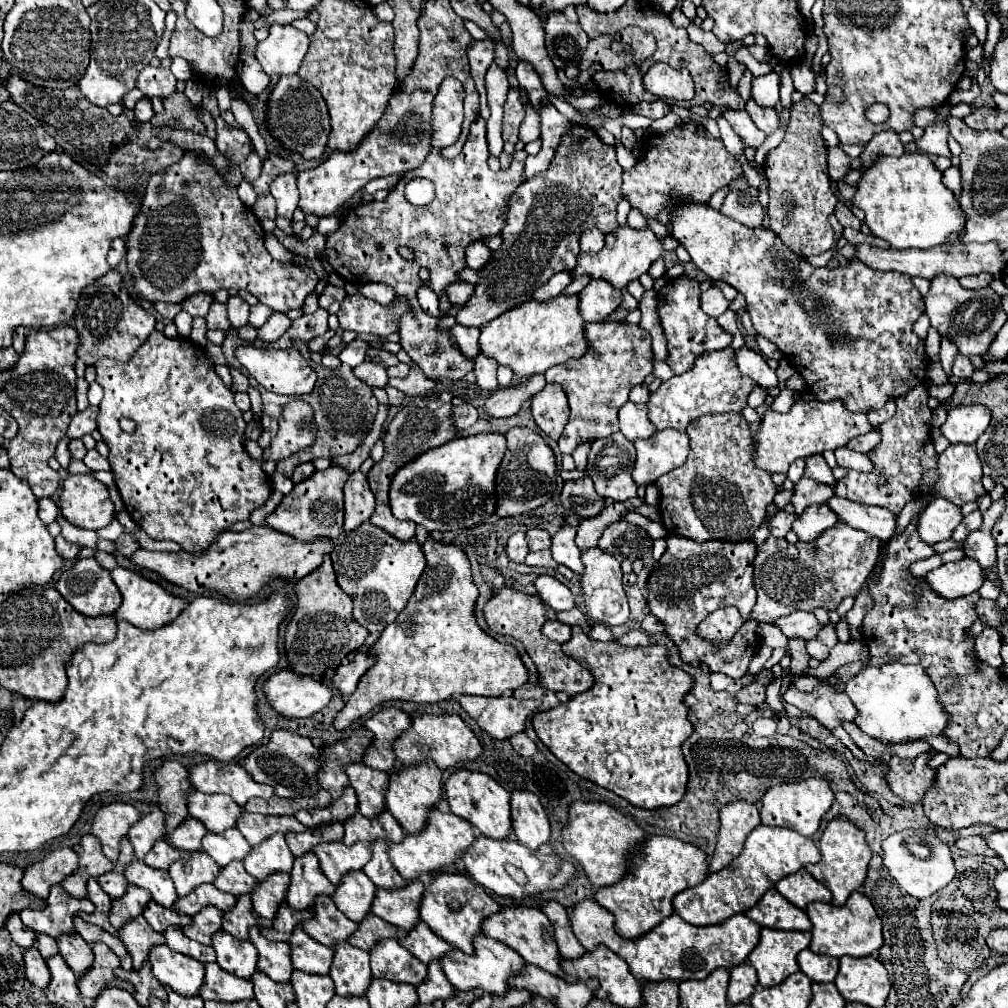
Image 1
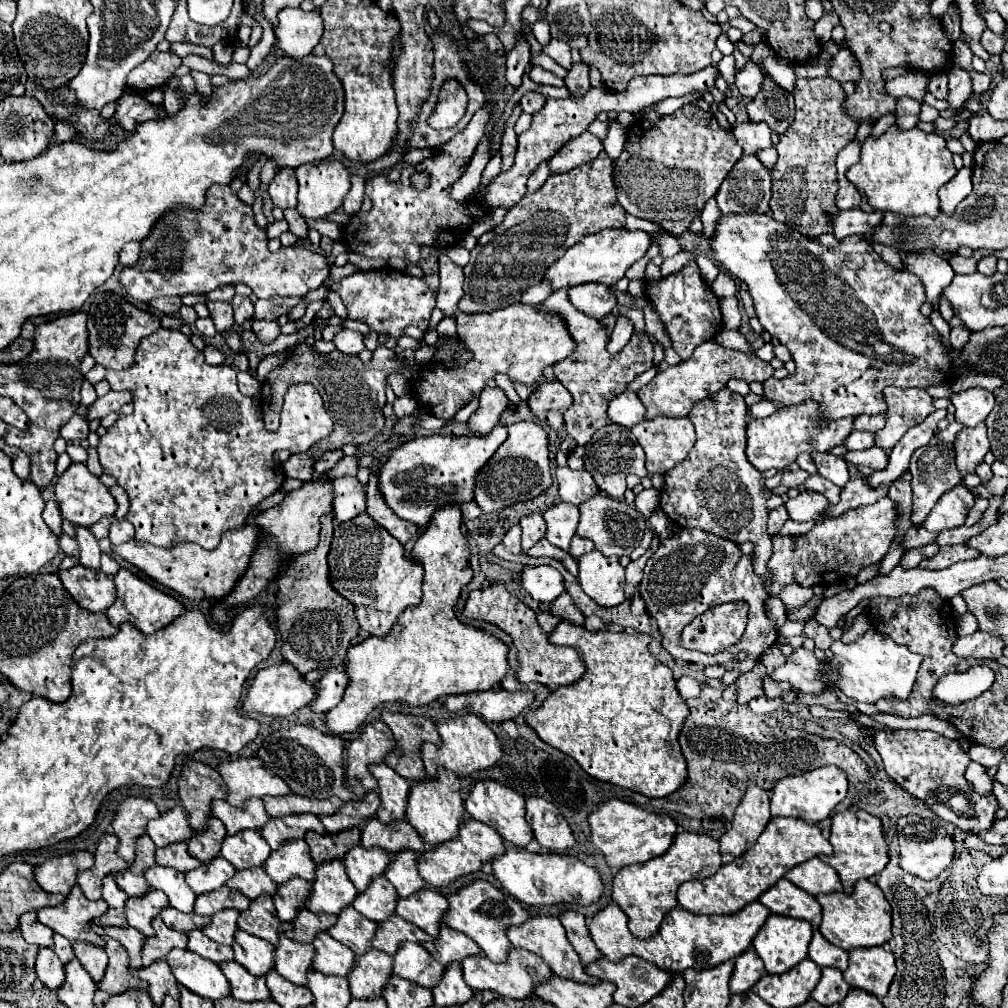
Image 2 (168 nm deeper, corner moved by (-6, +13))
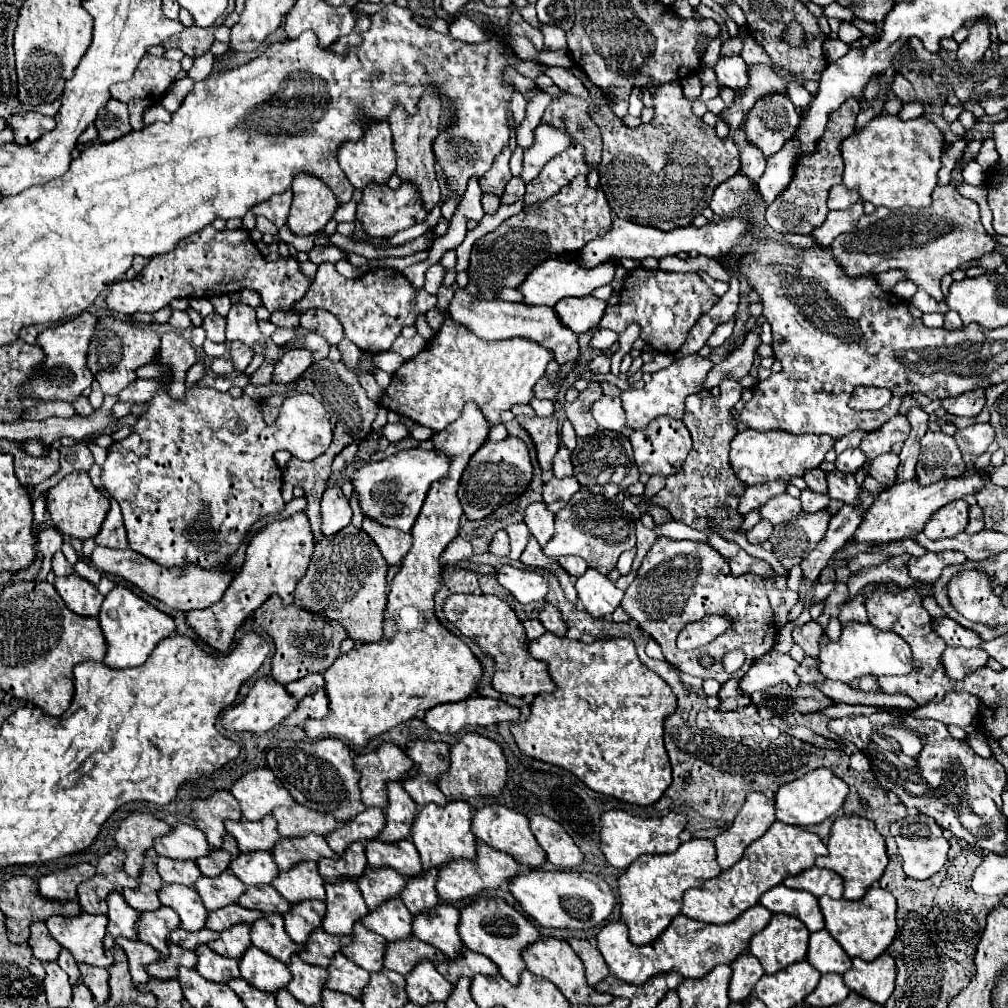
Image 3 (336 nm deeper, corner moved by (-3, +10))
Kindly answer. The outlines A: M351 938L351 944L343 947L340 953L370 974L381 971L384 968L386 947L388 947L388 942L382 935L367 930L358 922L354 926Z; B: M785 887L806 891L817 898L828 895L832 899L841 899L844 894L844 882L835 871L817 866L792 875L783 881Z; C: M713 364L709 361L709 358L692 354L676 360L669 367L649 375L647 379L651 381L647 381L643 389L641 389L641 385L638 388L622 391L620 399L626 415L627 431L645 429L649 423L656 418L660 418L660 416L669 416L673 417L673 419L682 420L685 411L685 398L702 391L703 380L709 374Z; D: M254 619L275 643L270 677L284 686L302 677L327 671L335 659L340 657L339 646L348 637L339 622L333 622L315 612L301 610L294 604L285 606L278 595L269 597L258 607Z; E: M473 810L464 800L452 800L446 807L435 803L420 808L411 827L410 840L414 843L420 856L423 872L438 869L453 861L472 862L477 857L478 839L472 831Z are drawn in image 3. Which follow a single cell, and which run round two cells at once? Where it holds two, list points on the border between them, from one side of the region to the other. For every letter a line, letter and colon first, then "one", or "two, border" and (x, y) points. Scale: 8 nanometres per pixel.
A: one
B: one
C: one
D: one
E: one

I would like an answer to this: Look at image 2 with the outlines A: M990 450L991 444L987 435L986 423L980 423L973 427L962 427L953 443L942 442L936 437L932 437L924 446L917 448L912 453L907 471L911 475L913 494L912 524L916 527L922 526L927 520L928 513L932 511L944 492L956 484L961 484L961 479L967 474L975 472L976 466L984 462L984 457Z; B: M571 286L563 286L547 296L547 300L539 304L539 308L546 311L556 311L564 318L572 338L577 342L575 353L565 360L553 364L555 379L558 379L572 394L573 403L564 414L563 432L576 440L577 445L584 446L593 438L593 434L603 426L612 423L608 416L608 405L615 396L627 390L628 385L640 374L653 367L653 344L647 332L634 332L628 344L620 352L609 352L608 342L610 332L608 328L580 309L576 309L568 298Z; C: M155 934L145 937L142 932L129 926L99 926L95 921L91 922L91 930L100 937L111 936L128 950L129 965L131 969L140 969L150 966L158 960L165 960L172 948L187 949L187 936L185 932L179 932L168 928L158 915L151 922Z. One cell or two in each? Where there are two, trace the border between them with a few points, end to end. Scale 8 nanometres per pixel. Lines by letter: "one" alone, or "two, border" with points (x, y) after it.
A: two, border (953, 443), (955, 467), (962, 477)
B: one
C: two, border (145, 937), (140, 950), (140, 959), (143, 966)

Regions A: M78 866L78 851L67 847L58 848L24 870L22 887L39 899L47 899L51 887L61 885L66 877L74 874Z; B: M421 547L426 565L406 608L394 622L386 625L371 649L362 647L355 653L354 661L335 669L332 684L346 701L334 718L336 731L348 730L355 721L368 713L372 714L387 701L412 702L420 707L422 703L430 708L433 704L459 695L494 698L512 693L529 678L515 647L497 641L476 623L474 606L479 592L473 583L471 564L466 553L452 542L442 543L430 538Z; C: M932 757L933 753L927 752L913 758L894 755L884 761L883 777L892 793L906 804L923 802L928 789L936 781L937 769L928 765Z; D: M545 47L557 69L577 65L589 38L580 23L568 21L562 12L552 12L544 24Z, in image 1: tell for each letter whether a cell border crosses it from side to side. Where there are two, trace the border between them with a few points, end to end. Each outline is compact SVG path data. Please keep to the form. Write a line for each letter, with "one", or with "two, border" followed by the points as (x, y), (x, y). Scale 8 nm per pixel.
A: one
B: two, border (369, 649), (368, 652), (374, 659), (374, 662), (359, 677), (353, 691), (344, 699)
C: one
D: one

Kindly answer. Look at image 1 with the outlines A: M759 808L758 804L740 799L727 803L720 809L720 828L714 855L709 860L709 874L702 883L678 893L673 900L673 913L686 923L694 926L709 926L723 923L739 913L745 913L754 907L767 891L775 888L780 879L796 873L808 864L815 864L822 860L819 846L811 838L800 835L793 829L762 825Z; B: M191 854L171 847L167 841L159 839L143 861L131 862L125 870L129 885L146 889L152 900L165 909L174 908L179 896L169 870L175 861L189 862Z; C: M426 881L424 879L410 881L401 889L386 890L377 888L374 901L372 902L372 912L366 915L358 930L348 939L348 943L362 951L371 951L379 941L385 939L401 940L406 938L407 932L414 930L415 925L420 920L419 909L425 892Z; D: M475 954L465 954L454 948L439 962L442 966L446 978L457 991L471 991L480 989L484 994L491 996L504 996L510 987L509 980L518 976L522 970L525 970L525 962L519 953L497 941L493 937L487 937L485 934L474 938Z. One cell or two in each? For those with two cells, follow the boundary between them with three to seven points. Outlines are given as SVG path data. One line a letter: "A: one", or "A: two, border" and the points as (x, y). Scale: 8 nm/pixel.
A: two, border (760, 824), (747, 835), (739, 853), (726, 866), (717, 872), (709, 873)
B: two, border (142, 862), (151, 868), (168, 871)
C: two, border (371, 912), (389, 922), (407, 931)
D: one

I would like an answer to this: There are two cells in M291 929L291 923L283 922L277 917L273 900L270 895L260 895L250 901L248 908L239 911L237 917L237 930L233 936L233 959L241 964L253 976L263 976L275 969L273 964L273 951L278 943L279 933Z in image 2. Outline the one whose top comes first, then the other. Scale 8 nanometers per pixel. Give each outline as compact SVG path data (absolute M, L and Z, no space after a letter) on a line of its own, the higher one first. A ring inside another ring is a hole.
M260 895L250 901L248 908L239 911L237 929L245 930L269 944L277 944L279 933L291 929L291 923L277 917L270 895Z
M237 929L233 936L233 959L253 976L263 976L275 969L273 951L275 945L257 938L245 930Z

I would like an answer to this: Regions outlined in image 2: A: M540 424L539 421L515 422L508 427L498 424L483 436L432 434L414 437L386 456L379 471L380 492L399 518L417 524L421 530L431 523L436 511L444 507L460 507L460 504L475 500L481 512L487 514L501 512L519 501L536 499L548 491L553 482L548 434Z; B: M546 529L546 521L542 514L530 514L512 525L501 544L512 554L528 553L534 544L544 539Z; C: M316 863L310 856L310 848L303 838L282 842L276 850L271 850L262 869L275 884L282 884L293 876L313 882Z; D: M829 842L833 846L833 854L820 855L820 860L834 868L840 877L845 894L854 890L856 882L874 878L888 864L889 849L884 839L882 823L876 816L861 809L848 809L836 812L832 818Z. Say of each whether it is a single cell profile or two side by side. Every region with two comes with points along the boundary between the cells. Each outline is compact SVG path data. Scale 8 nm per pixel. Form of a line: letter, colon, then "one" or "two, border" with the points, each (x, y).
A: two, border (507, 427), (505, 439), (478, 474), (474, 490), (475, 499)
B: two, border (519, 523), (521, 532), (520, 542), (523, 551)
C: one
D: one

